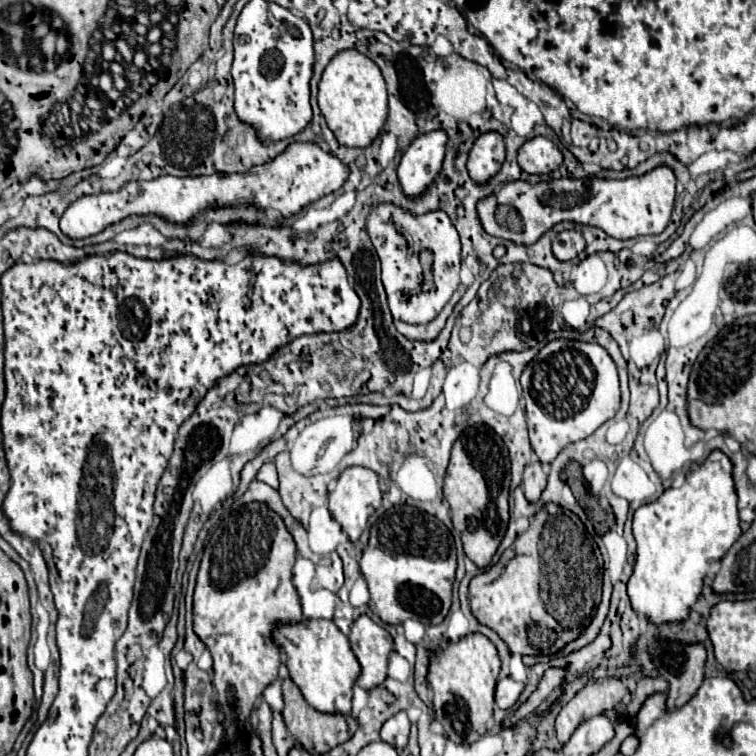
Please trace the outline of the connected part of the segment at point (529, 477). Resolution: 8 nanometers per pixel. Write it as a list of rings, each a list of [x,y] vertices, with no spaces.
[[[533,462],[525,468],[525,474],[523,474],[523,492],[525,492],[525,498],[527,502],[537,502],[541,492],[545,490],[545,472],[543,472],[543,466],[539,462]]]

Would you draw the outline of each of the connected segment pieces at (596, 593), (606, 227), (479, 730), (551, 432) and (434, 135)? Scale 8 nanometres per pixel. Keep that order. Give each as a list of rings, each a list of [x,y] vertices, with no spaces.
[[[547,504],[531,518],[529,530],[517,538],[515,558],[505,566],[503,574],[495,582],[485,584],[471,598],[471,612],[483,626],[499,634],[511,654],[535,656],[539,652],[553,656],[569,642],[577,640],[593,620],[601,602],[599,580],[603,580],[601,552],[587,536],[583,522],[573,512],[557,504]]]
[[[659,166],[643,176],[633,176],[625,180],[603,180],[603,178],[581,178],[581,180],[571,180],[571,178],[559,178],[551,182],[539,182],[531,186],[529,182],[509,182],[505,184],[497,194],[481,200],[477,204],[479,218],[483,228],[497,238],[531,246],[535,244],[549,228],[553,228],[559,222],[575,222],[583,226],[595,226],[601,228],[607,236],[619,238],[619,240],[629,240],[635,236],[645,236],[645,234],[661,234],[671,218],[673,210],[673,200],[675,200],[675,174],[667,166]]]
[[[467,634],[443,652],[435,654],[429,666],[429,686],[433,690],[435,718],[443,724],[449,740],[457,744],[473,744],[487,732],[487,720],[495,708],[495,684],[499,678],[501,660],[489,638],[483,634]]]
[[[549,342],[523,370],[521,386],[531,448],[541,464],[551,464],[565,446],[591,436],[619,410],[617,368],[599,344]]]
[[[441,130],[421,134],[409,144],[397,168],[397,178],[405,196],[417,198],[433,184],[443,164],[445,146],[447,136]]]

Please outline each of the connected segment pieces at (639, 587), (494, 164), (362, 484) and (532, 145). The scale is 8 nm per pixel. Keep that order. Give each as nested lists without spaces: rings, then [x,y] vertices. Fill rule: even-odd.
[[[717,450],[711,452],[697,470],[687,474],[681,488],[669,488],[657,502],[637,508],[633,536],[637,540],[637,560],[627,582],[631,608],[655,626],[683,622],[703,590],[709,564],[717,556],[725,556],[741,536],[729,458]]]
[[[487,132],[485,136],[479,136],[469,152],[467,162],[471,180],[477,184],[485,184],[499,172],[503,160],[505,160],[503,136],[497,132]]]
[[[351,466],[343,470],[337,480],[335,490],[329,494],[329,512],[339,522],[339,526],[347,532],[351,542],[357,542],[369,516],[381,506],[381,490],[379,490],[379,476],[363,466]]]
[[[535,136],[519,148],[517,162],[527,174],[549,174],[561,166],[563,154],[553,140]]]

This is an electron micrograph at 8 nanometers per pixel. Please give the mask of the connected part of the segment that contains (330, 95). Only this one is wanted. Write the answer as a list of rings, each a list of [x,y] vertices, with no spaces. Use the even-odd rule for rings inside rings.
[[[339,52],[319,82],[319,108],[337,142],[349,148],[367,148],[385,128],[387,90],[381,70],[361,52]]]

